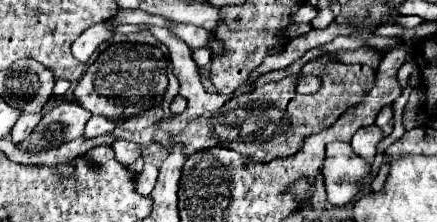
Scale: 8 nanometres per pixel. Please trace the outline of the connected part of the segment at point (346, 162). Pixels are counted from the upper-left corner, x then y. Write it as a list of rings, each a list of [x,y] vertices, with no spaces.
[[[332,142],[326,146],[326,158],[324,158],[324,186],[326,186],[326,196],[328,202],[334,206],[344,206],[354,200],[354,196],[362,196],[362,184],[368,180],[370,164],[356,156],[352,152],[352,146],[348,142]]]

